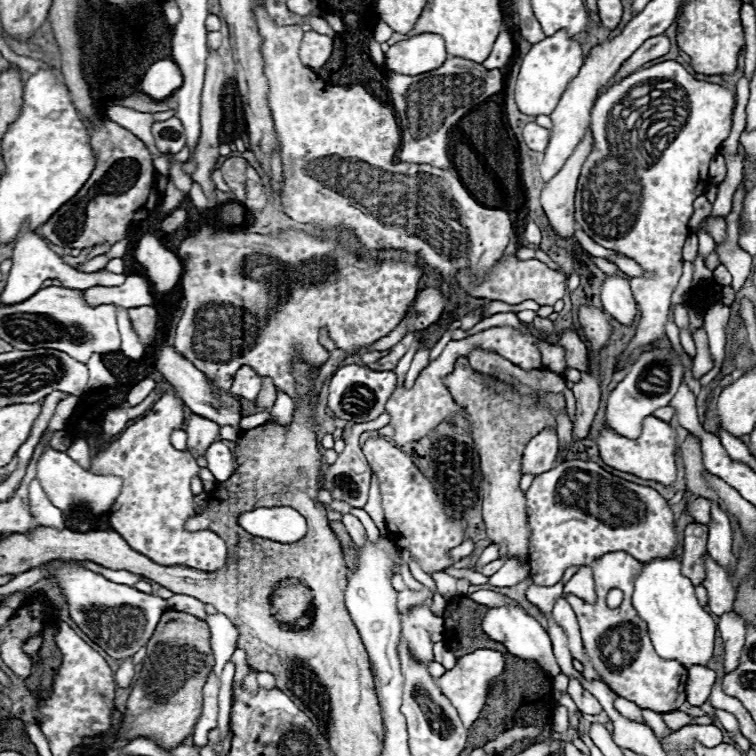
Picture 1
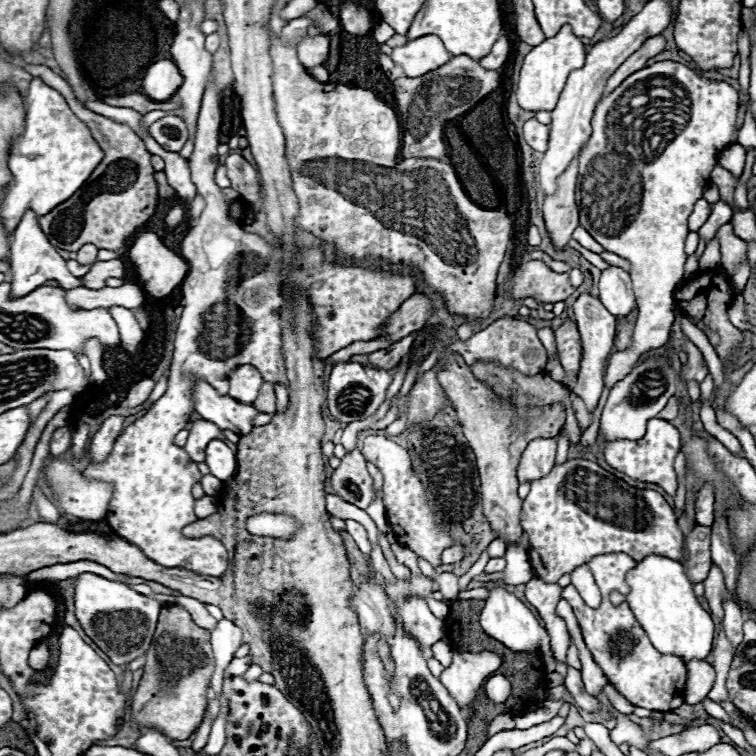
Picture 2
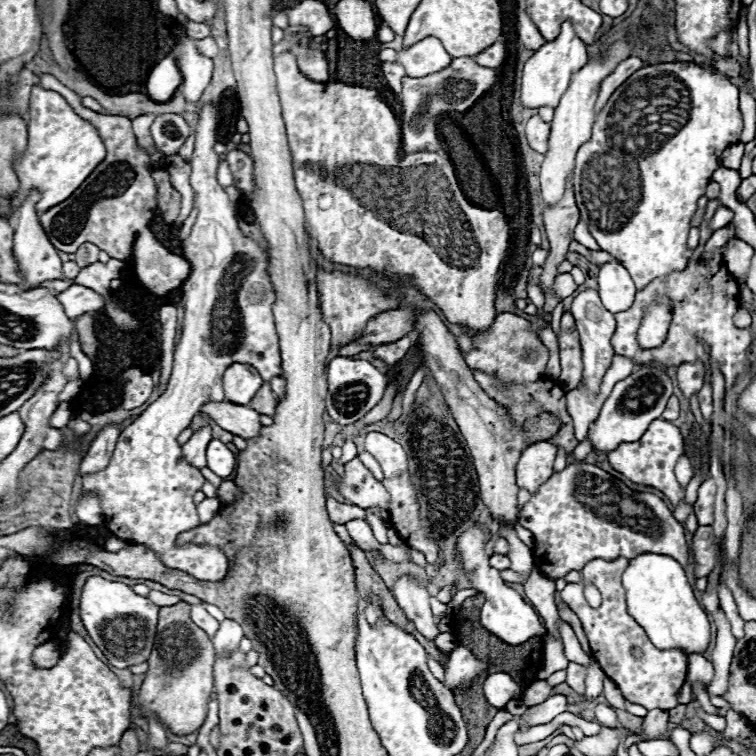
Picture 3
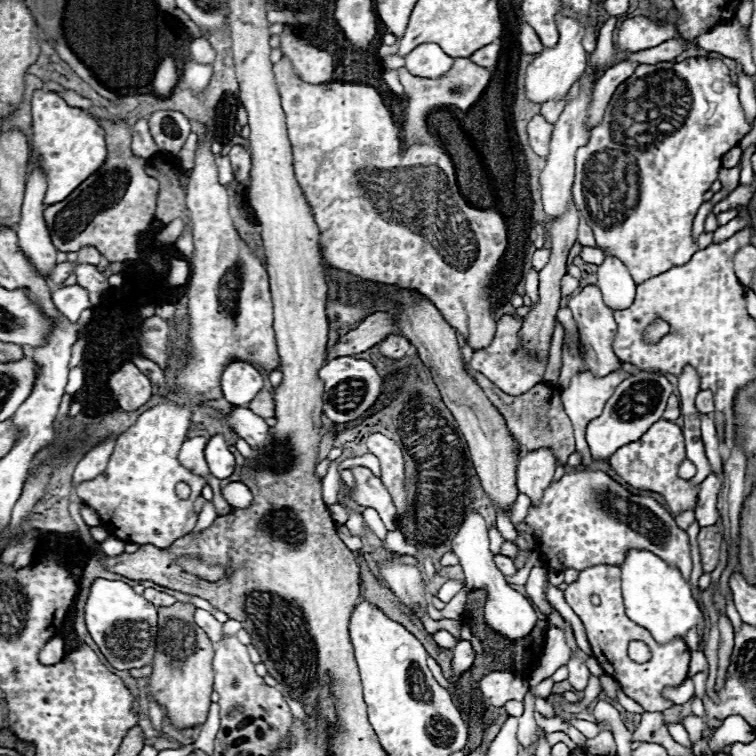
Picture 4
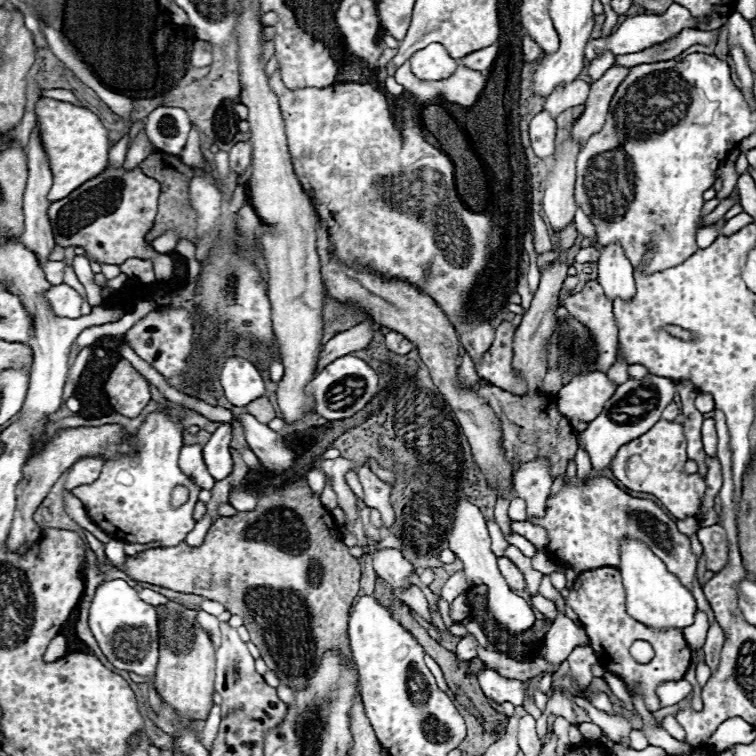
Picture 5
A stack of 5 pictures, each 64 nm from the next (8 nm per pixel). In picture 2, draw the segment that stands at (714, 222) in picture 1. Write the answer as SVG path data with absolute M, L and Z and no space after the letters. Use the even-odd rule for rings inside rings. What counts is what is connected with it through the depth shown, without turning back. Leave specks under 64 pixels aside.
M724 224L716 232L716 236L720 238L720 246L722 246L722 266L726 268L728 274L734 274L736 268L744 264L748 258L748 244L738 236L734 236L730 224Z

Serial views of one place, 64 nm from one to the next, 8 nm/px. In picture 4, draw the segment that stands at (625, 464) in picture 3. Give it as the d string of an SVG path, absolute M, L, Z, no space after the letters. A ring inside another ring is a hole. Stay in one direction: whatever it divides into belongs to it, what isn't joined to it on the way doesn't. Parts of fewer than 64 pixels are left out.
M658 420L656 424L650 426L650 430L636 442L630 442L622 448L618 448L612 454L612 468L614 472L628 482L632 488L638 490L652 490L660 494L666 504L670 506L672 514L680 514L684 510L694 510L696 508L696 496L700 492L700 486L694 486L692 480L682 480L678 476L678 466L686 460L686 450L684 450L684 436L678 424L672 424L668 420ZM632 460L638 460L642 468L628 468Z

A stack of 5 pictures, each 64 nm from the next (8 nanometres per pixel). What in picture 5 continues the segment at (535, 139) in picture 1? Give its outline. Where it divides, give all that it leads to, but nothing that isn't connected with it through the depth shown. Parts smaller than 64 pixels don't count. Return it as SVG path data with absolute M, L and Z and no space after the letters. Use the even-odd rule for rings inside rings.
M542 110L532 118L530 140L532 140L532 148L538 158L550 158L554 154L556 130L558 130L556 120L550 116L550 112Z

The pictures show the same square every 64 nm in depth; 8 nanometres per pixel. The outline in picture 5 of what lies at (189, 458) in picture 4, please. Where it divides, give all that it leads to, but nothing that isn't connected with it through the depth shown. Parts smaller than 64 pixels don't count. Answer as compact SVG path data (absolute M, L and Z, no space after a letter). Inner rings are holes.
M200 444L184 446L180 452L180 470L202 490L212 490L214 480L212 480L212 476L208 476L208 470L204 466L200 452L202 452Z

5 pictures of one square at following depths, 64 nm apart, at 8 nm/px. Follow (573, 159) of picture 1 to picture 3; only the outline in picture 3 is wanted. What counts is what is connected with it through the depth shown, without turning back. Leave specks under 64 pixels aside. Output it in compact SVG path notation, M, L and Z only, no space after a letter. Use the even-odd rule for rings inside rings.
M568 182L566 194L560 200L560 204L544 210L544 226L550 240L550 254L546 264L542 266L542 276L540 276L540 288L544 292L544 308L542 308L544 314L552 314L552 310L562 302L556 294L548 290L554 286L554 278L560 274L558 266L564 262L568 246L574 240L574 228L578 220L580 220L580 214L574 202L572 182Z

